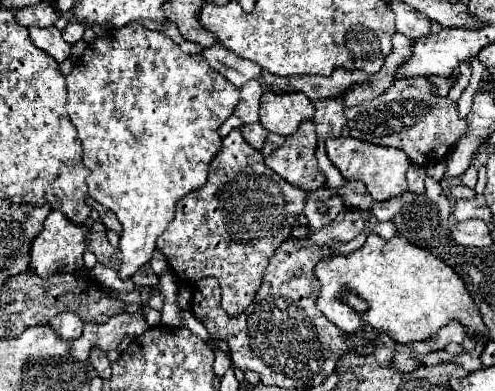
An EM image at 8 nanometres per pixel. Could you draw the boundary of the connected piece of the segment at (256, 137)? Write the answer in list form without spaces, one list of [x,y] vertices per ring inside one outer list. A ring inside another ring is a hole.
[[[255,122],[255,124],[245,124],[245,126],[241,128],[241,134],[243,134],[245,142],[247,142],[251,148],[261,150],[261,146],[263,146],[263,142],[265,142],[265,138],[267,138],[269,132],[267,132],[259,122]]]

